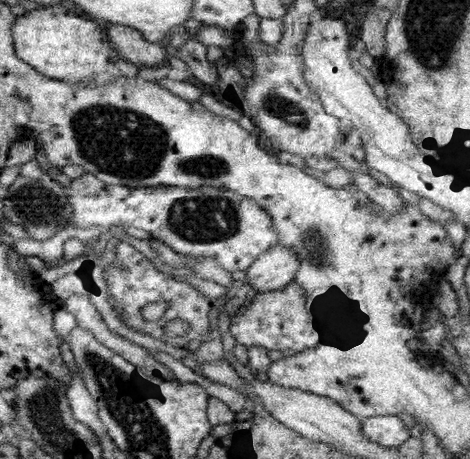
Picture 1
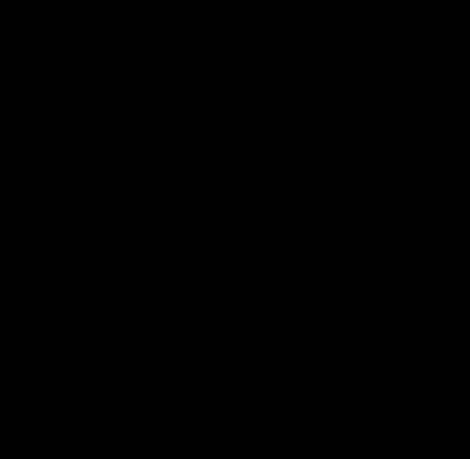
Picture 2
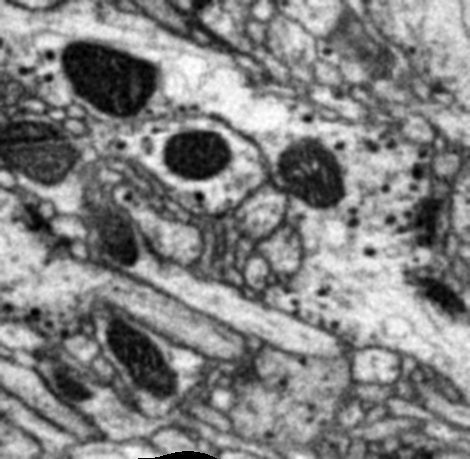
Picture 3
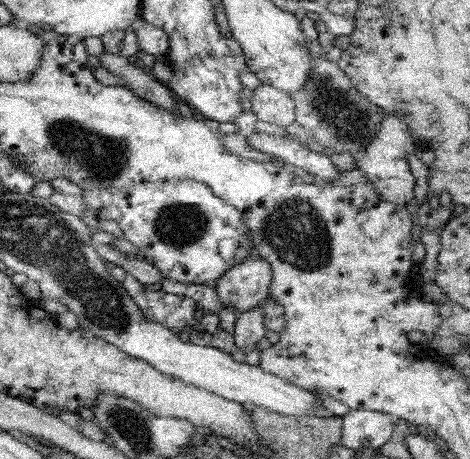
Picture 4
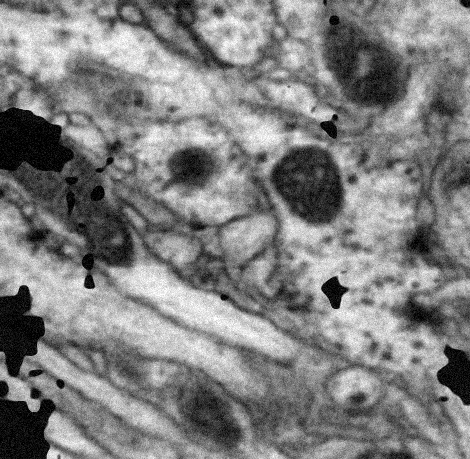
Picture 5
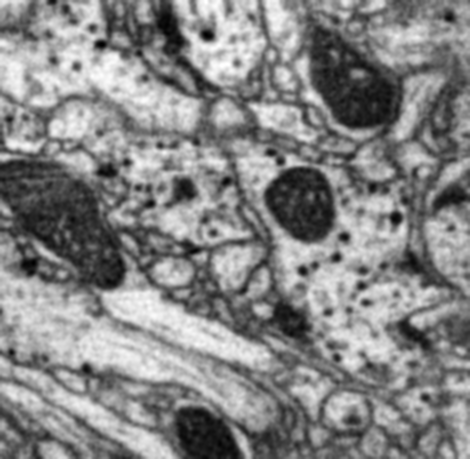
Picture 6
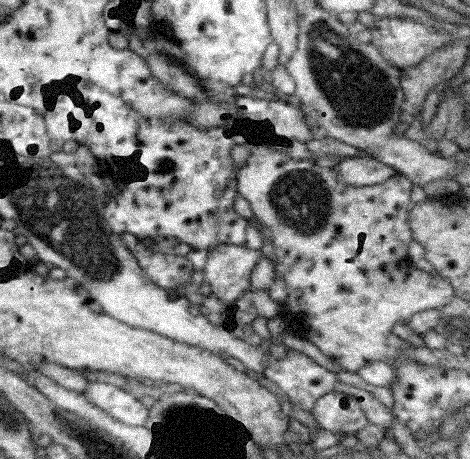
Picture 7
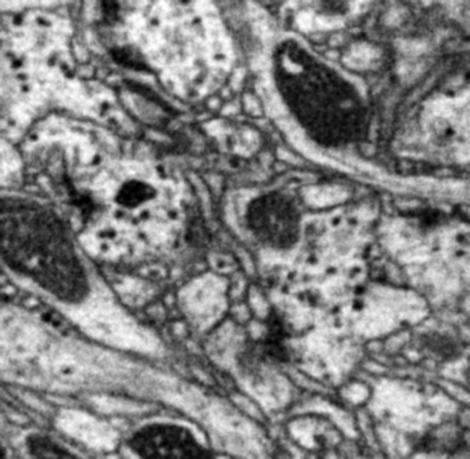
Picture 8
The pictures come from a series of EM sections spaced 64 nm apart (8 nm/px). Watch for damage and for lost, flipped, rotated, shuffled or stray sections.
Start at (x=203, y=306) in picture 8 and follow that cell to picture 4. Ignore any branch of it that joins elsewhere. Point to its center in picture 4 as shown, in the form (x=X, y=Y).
(x=248, y=287)

